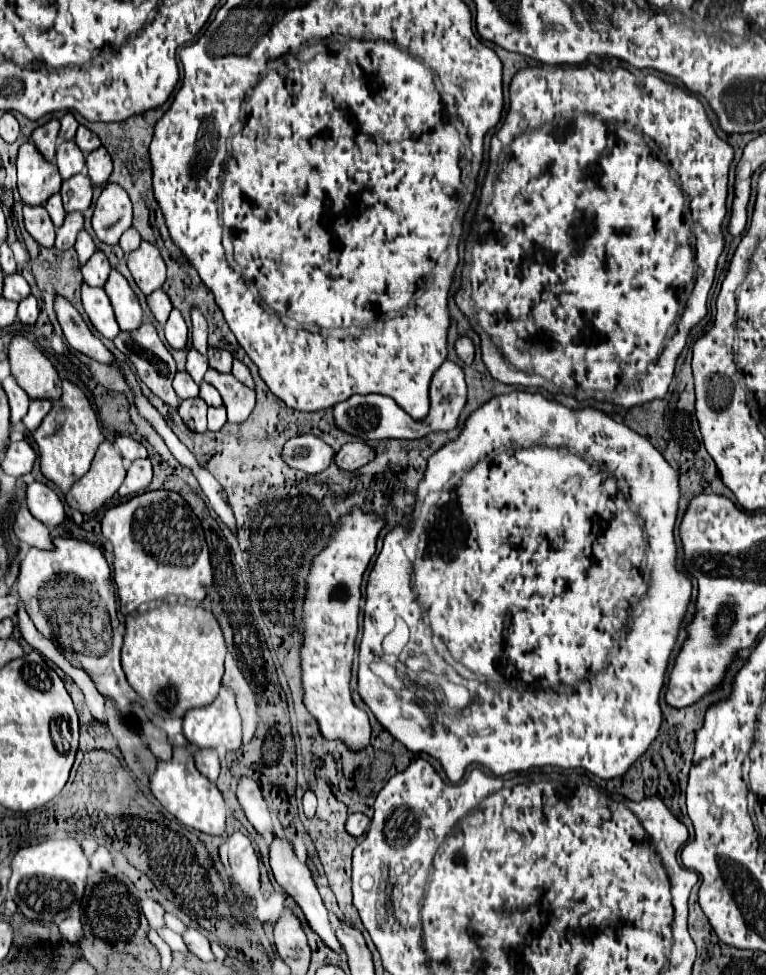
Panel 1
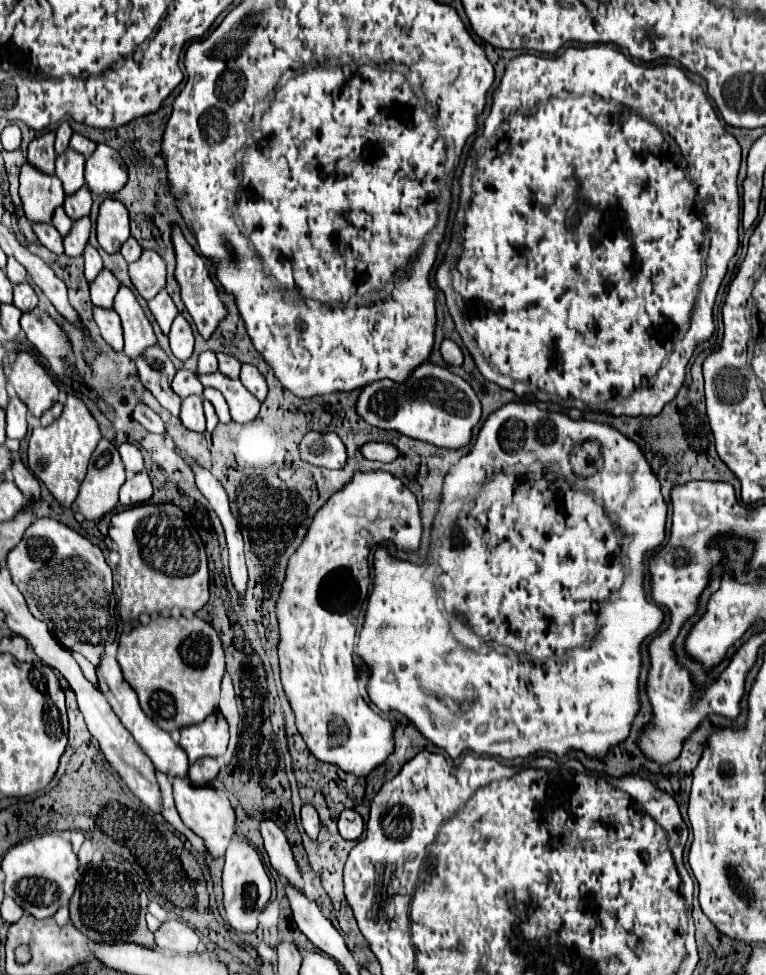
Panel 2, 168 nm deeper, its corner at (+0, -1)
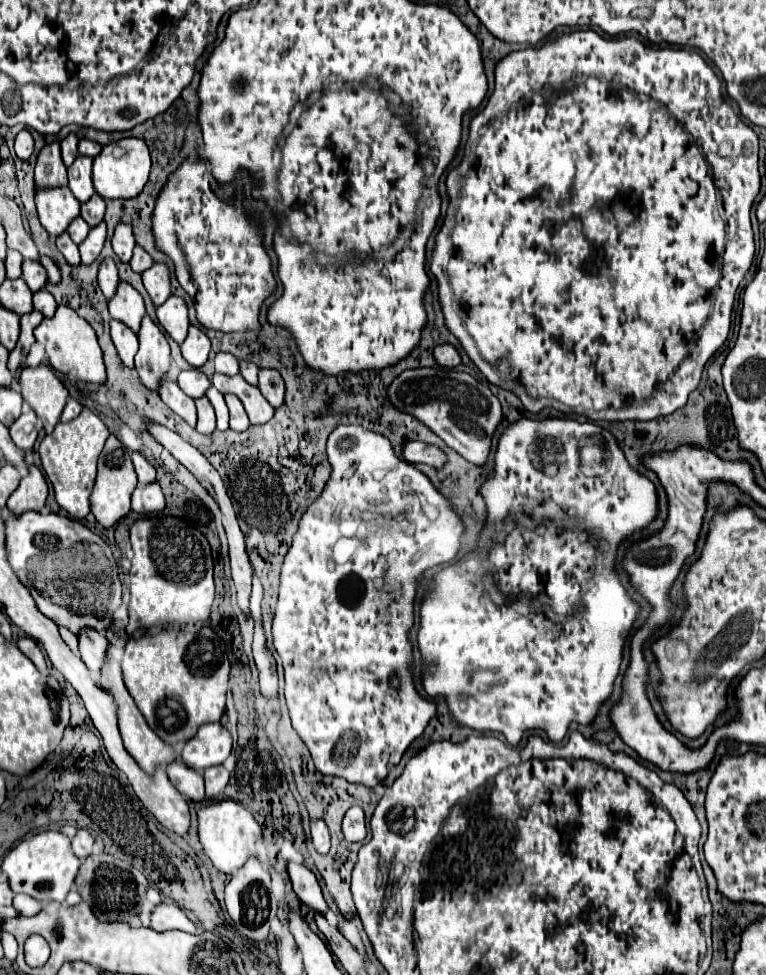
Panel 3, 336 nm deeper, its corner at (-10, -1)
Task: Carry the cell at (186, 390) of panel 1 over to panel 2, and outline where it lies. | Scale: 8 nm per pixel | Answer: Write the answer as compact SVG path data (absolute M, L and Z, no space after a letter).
M177 370L175 378L173 378L173 390L175 390L181 398L187 398L187 396L191 396L191 394L201 396L203 386L199 384L199 378L197 378L195 372L189 372L189 370Z

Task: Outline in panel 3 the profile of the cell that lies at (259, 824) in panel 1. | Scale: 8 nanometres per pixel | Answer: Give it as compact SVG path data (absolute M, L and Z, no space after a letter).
M289 862L287 870L289 870L289 878L291 878L293 890L299 896L299 900L305 902L311 910L315 910L319 914L325 914L327 912L327 902L321 894L321 888L317 884L315 874L311 870L307 870L303 864L297 864L297 862Z

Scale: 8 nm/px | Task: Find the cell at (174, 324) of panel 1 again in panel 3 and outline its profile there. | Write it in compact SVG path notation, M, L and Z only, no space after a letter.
M191 326L185 342L181 344L183 358L193 368L201 368L207 362L207 358L209 358L209 350L211 350L211 342L209 342L207 334L201 332L197 326Z

